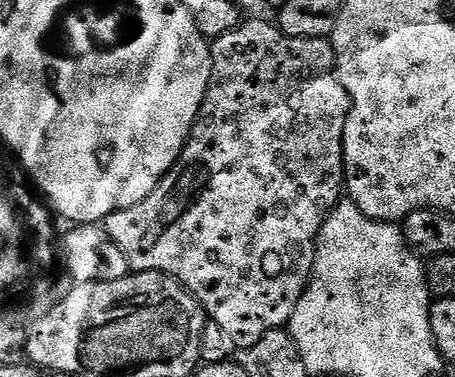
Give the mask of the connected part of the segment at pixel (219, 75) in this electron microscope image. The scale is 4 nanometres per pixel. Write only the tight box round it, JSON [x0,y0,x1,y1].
[107,20,353,343]

